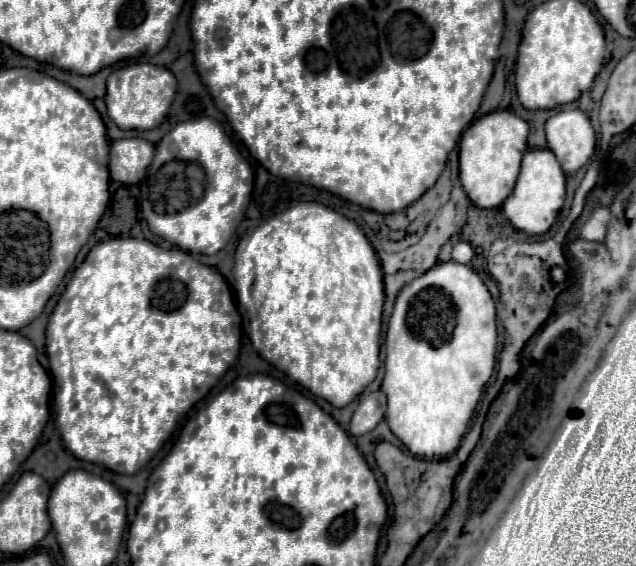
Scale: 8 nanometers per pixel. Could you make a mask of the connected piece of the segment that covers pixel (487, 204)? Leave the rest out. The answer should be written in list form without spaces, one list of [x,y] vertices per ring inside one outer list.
[[[493,111],[473,121],[459,141],[459,179],[467,197],[481,209],[493,209],[503,205],[513,191],[521,157],[527,151],[529,125],[511,111]]]

